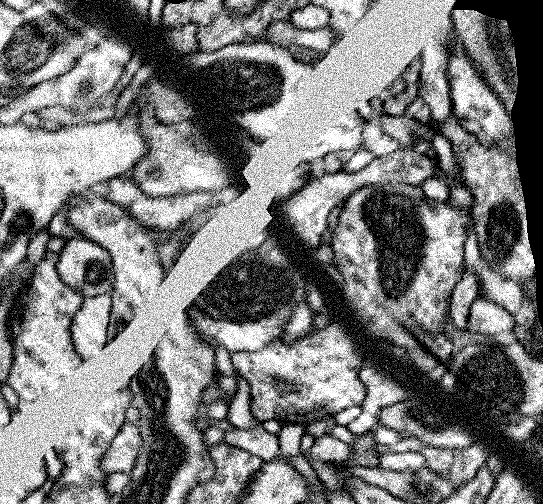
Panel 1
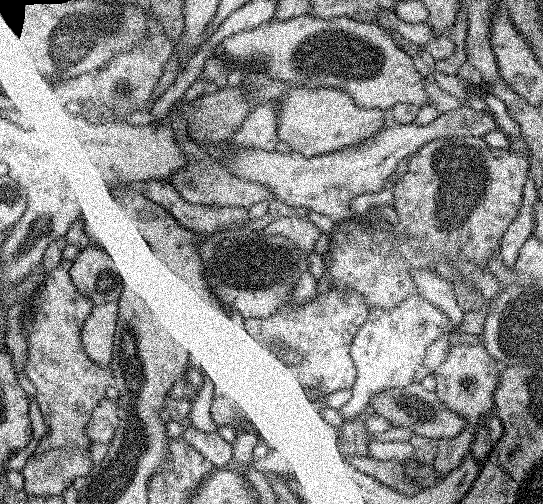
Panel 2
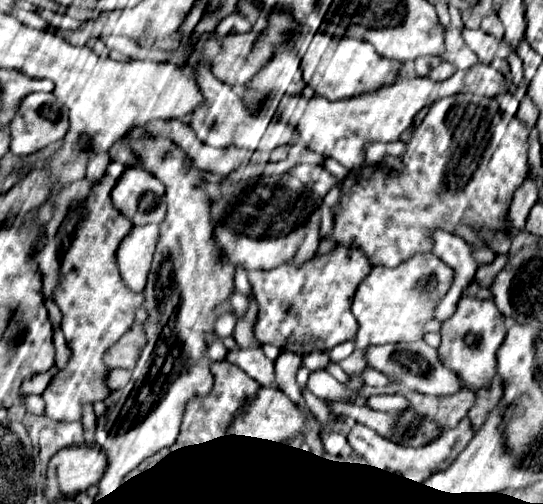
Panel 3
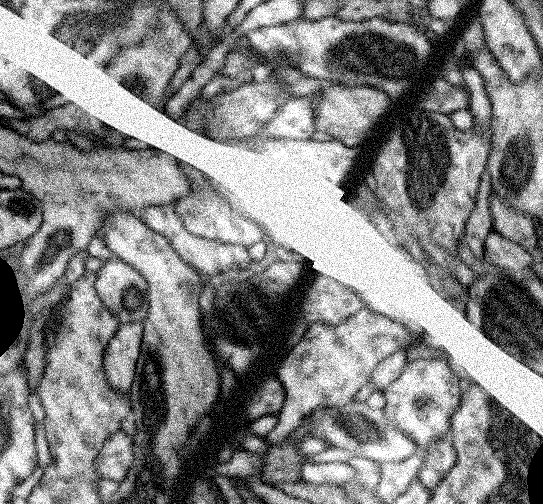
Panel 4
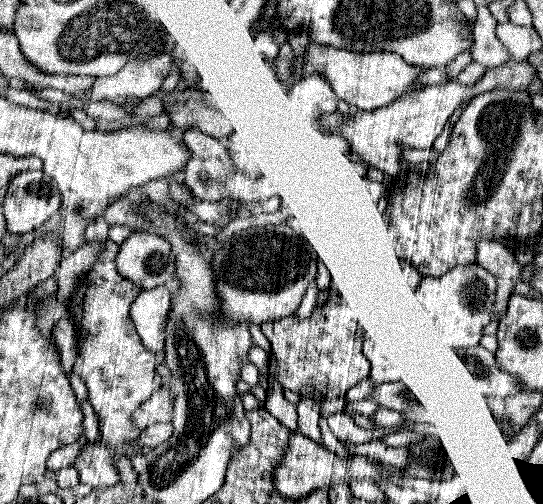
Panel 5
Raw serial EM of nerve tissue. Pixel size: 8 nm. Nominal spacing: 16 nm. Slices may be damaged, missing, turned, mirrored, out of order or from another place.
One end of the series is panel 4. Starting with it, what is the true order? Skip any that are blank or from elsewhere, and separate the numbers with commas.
4, 2, 1, 3, 5

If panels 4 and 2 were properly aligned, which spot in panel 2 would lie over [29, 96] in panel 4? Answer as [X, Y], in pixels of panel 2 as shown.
[47, 66]

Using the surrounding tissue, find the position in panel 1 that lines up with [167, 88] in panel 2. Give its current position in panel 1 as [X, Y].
[136, 72]

